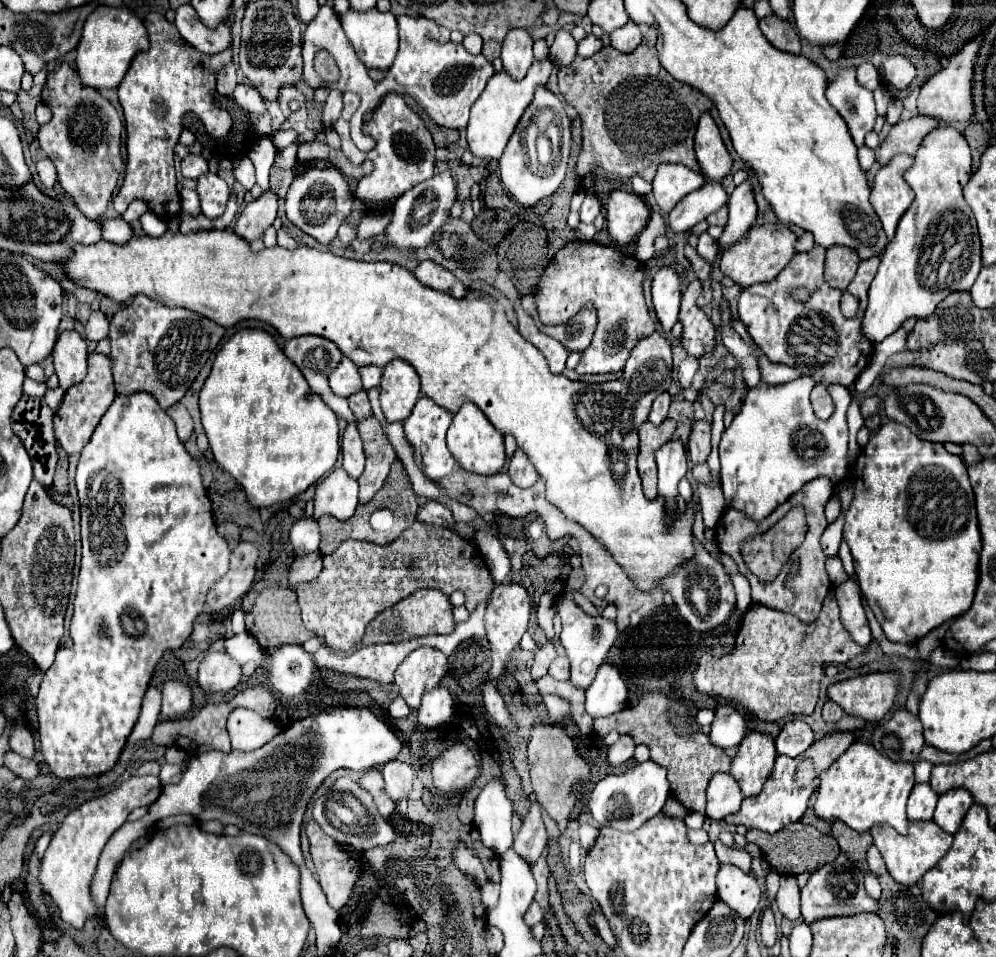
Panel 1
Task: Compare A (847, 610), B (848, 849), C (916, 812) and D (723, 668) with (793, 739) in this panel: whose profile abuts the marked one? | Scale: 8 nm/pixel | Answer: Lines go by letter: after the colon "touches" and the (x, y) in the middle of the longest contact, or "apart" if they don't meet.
A: apart
B: apart
C: apart
D: touches (795, 717)

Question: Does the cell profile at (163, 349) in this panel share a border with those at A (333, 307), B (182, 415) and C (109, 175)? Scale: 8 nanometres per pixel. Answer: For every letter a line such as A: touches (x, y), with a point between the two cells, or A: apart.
A: touches (177, 307)
B: touches (172, 405)
C: apart

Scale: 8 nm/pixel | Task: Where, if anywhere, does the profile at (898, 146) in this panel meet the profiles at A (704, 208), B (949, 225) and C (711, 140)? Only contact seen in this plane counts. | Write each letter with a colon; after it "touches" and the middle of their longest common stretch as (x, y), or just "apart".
A: apart
B: touches (924, 137)
C: apart

